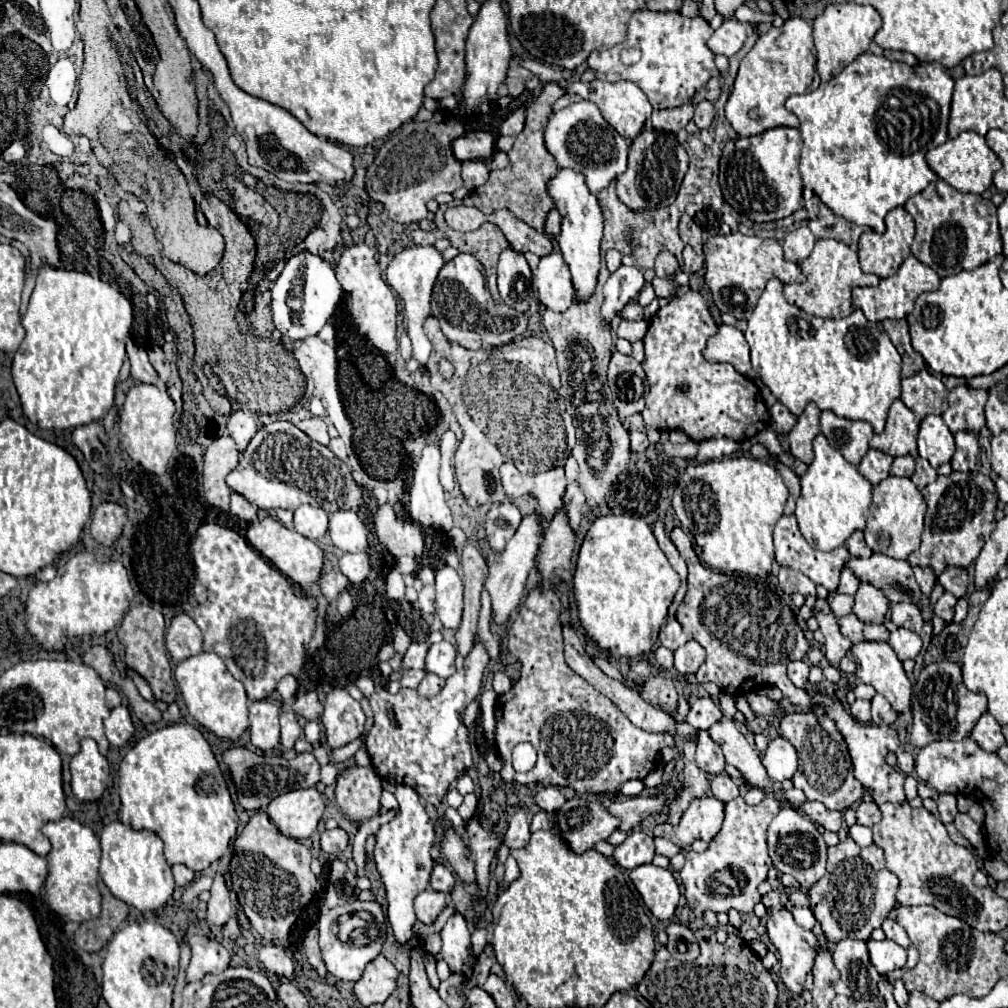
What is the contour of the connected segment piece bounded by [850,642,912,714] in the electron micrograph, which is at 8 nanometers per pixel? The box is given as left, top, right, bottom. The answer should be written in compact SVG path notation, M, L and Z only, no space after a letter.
M886 642L854 644L850 658L856 662L856 676L864 684L874 686L878 694L884 694L892 708L900 714L910 710L912 684L902 668L902 662Z

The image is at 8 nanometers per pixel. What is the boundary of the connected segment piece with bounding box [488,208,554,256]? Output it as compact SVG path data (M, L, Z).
M506 208L490 214L488 222L492 222L494 226L498 226L504 232L504 236L508 238L508 242L512 244L512 248L516 252L534 252L538 256L546 256L554 248L550 238L546 238L542 232L536 232L534 228L530 228L528 224L518 220Z

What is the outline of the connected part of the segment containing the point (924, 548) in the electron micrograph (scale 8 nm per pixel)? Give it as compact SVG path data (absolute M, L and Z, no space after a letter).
M952 472L948 476L938 476L936 482L922 490L922 496L928 504L926 528L922 546L908 556L910 566L928 566L936 578L950 566L968 568L978 558L996 526L994 512L998 494L994 482L982 472Z

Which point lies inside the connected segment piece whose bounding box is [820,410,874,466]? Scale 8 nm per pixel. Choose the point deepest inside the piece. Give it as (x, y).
(851, 437)

